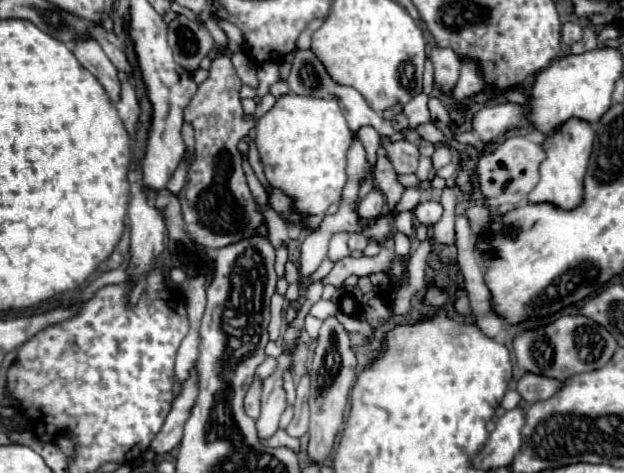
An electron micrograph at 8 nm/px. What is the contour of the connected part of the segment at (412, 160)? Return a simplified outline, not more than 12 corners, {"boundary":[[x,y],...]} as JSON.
{"boundary":[[381,137],[397,173],[415,173],[419,147],[407,139]]}

